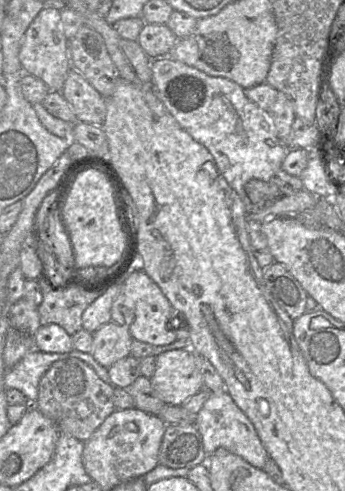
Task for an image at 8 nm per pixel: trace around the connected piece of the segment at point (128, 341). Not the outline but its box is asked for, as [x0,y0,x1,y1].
[92,321,133,368]

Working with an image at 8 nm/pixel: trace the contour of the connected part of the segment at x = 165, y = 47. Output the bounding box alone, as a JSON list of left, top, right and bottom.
[137,23,179,59]

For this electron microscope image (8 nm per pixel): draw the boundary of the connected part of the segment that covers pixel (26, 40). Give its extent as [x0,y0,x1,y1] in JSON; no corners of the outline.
[19,8,72,92]

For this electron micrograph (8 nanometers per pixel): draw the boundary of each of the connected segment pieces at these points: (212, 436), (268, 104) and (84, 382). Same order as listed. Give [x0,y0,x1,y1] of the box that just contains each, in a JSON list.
[[195,391,268,469],[244,83,296,148],[34,357,116,442]]

